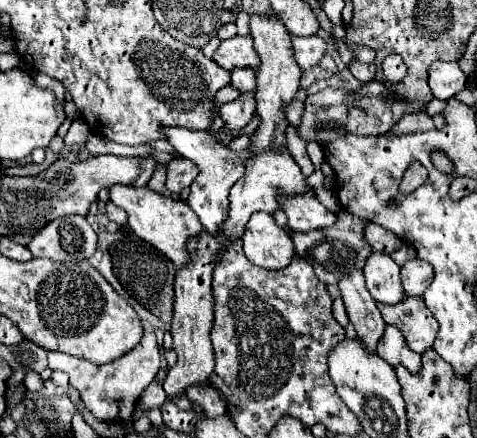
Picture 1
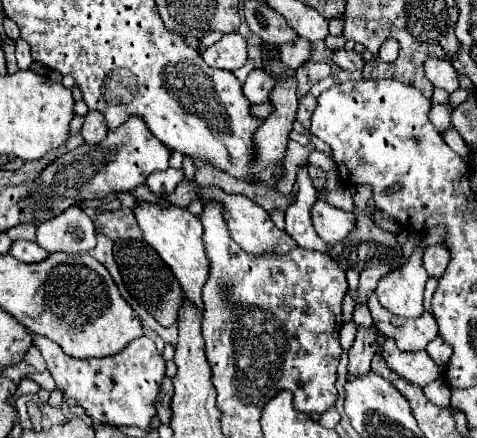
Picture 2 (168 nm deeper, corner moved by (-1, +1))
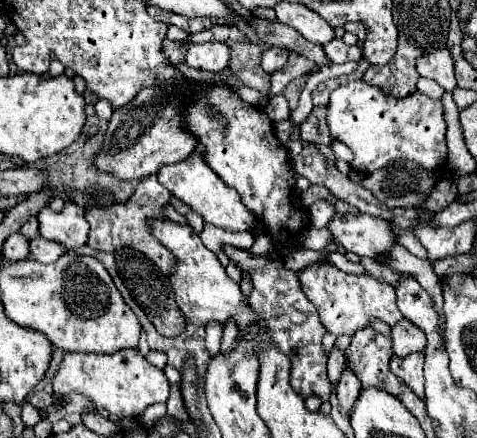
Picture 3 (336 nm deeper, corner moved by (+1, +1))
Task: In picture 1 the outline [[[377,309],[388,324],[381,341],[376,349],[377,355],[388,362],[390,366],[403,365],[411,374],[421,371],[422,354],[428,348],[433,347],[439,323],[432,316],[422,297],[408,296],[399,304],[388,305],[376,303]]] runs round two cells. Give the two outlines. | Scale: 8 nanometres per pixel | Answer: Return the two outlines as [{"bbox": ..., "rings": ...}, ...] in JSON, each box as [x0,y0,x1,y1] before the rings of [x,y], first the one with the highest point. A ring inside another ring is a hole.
[{"bbox":[376,296,439,354],"rings":[[[408,296],[399,304],[376,303],[376,306],[383,320],[403,334],[412,352],[423,354],[433,347],[439,323],[422,297]]]},{"bbox":[376,326,422,374],"rings":[[[386,326],[376,353],[392,367],[403,365],[411,374],[421,371],[422,354],[410,350],[403,334],[395,326]]]}]

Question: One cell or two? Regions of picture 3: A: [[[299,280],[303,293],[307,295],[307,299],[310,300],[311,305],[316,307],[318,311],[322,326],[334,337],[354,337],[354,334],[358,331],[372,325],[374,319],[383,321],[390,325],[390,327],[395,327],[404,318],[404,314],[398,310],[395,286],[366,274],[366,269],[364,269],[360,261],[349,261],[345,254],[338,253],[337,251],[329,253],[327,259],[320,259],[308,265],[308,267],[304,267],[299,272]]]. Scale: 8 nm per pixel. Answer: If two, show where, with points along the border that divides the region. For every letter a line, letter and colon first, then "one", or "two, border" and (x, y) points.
A: two, border (326, 259), (343, 272), (365, 274)

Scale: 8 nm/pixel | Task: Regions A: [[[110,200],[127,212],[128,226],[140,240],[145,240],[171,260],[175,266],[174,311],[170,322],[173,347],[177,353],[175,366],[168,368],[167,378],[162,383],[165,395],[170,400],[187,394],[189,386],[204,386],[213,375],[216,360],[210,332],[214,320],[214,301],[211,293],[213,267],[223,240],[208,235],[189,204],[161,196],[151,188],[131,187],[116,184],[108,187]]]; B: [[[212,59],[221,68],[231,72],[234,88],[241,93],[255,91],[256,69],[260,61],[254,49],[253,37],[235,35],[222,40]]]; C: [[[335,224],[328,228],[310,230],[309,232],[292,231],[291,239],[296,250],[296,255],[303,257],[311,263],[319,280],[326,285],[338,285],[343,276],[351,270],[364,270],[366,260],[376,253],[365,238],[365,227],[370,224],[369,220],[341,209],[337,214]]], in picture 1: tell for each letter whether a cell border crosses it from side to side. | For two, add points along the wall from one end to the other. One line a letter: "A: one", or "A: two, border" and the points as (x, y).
A: two, border (204, 231), (187, 243), (191, 261), (185, 266), (176, 269)
B: two, border (255, 70), (251, 67), (235, 67), (230, 71)
C: one

